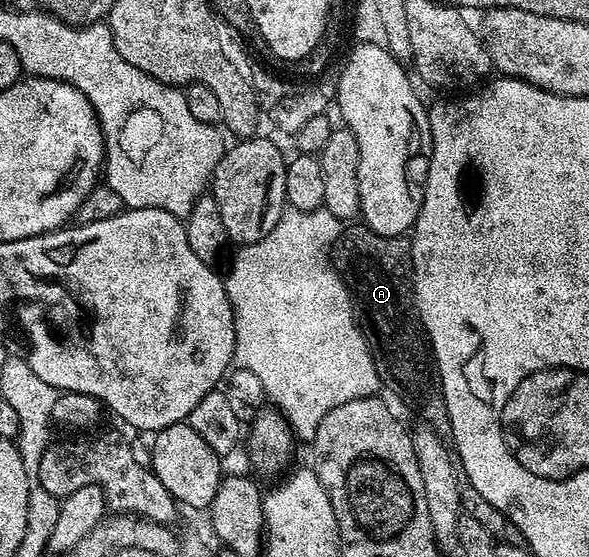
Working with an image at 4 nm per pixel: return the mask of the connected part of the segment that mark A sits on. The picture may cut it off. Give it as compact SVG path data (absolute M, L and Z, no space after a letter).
M353 222L342 227L341 237L333 245L331 259L333 267L349 288L349 295L353 297L357 322L361 325L365 341L369 343L375 370L382 385L386 389L390 388L399 399L406 400L423 419L420 421L428 427L434 430L448 429L449 415L441 385L441 375L433 358L429 337L425 335L425 327L421 325L421 317L417 314L417 306L413 303L413 265L406 245L404 248L401 242L392 236L375 234L375 230L371 230L363 222Z

